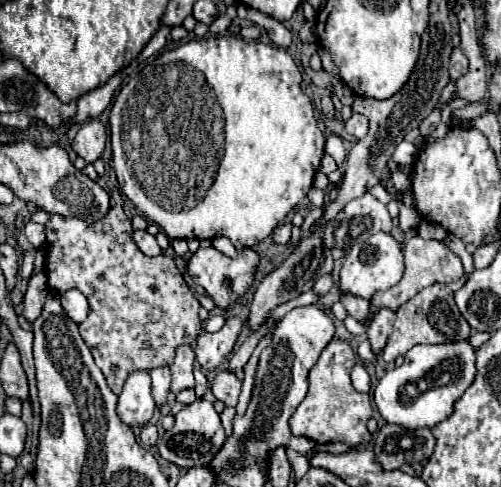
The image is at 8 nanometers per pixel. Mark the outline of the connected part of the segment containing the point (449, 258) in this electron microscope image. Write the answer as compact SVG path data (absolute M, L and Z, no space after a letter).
M413 236L405 242L405 274L403 274L403 278L395 286L375 292L371 296L369 316L373 318L381 308L397 310L401 304L405 304L409 298L413 298L419 290L433 286L435 282L457 282L463 276L465 276L465 270L463 270L463 264L455 252L451 252L439 240L423 240L421 236Z

